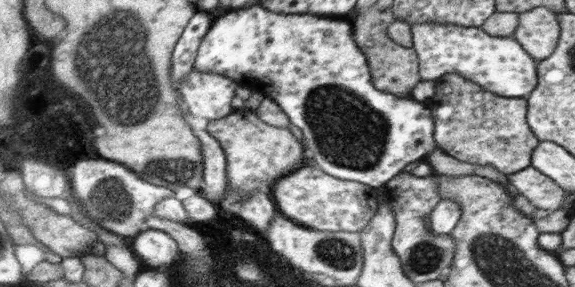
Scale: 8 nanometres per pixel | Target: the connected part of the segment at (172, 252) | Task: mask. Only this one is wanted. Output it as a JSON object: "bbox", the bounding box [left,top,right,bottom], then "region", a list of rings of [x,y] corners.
{"bbox":[133,230,182,271],"region":[[[158,230],[140,232],[133,239],[133,253],[142,269],[165,271],[182,257],[177,242]]]}

